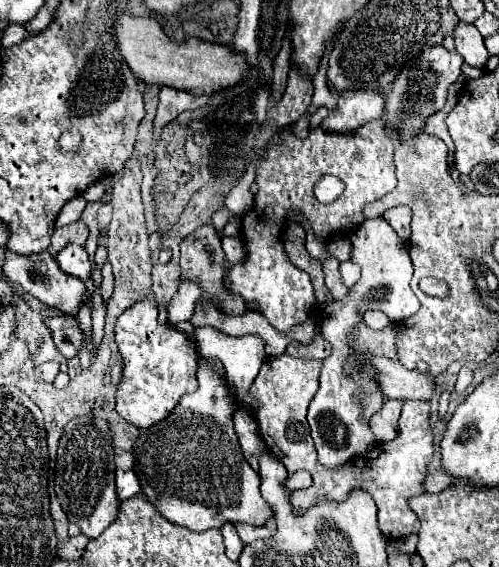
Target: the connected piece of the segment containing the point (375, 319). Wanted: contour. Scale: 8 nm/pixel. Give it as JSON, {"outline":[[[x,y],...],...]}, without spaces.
{"outline":[[[368,310],[365,312],[365,325],[367,327],[371,327],[371,329],[375,329],[375,331],[381,331],[381,329],[385,329],[387,325],[389,325],[389,319],[387,319],[387,315],[380,310]]]}

